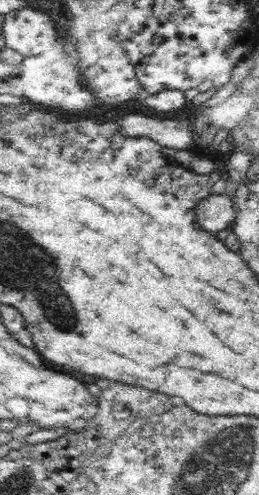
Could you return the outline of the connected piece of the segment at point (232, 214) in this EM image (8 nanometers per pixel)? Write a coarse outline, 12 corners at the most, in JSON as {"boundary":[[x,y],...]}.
{"boundary":[[216,189],[197,204],[196,222],[223,236],[237,212],[233,195]]}

